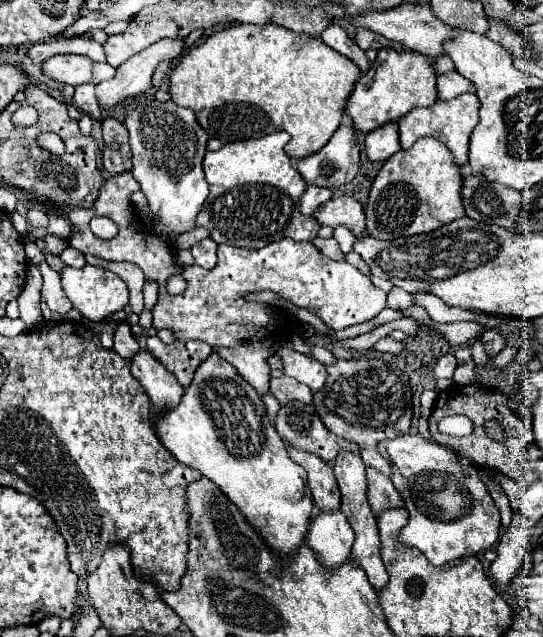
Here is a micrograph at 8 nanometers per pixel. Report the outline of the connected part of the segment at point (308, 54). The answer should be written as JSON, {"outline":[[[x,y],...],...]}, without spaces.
{"outline":[[[234,25],[220,33],[210,35],[202,45],[190,49],[180,63],[172,69],[168,87],[170,99],[194,111],[200,127],[222,143],[244,139],[260,139],[274,131],[290,133],[286,155],[294,159],[308,157],[320,151],[332,133],[338,129],[344,105],[360,77],[360,69],[346,57],[324,45],[316,37],[296,35],[280,25]]]}

